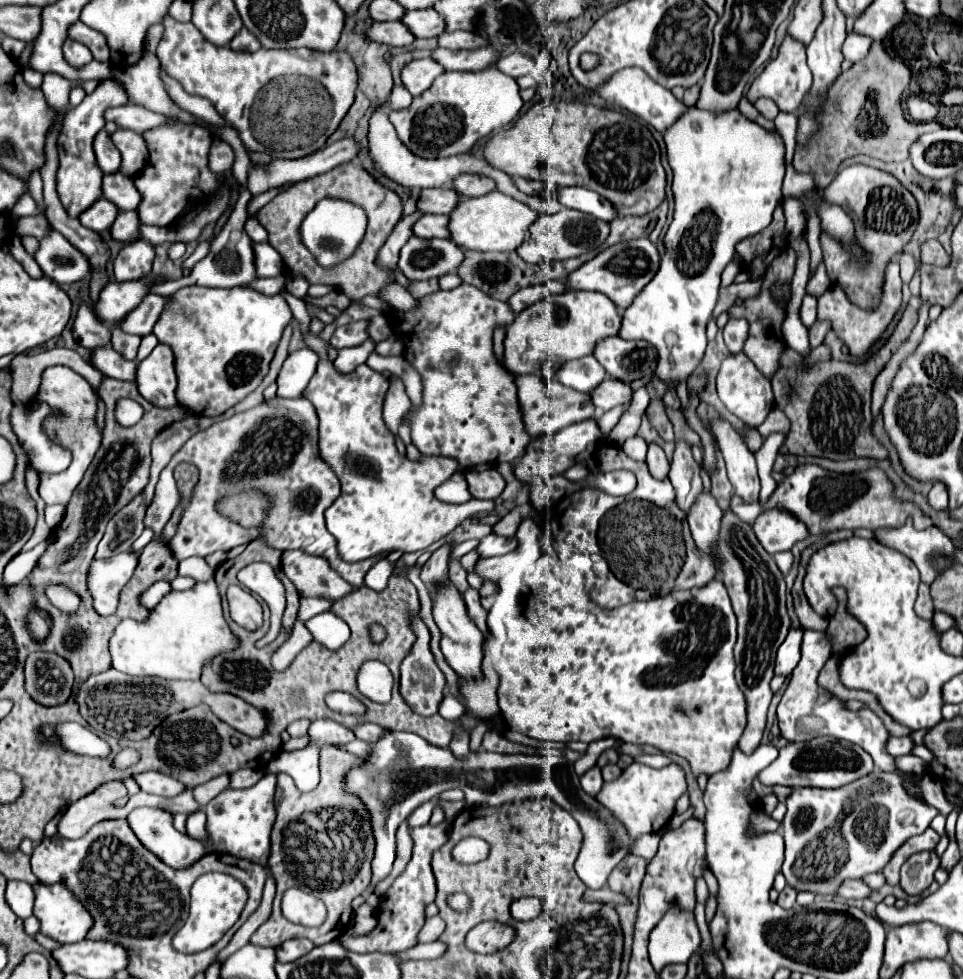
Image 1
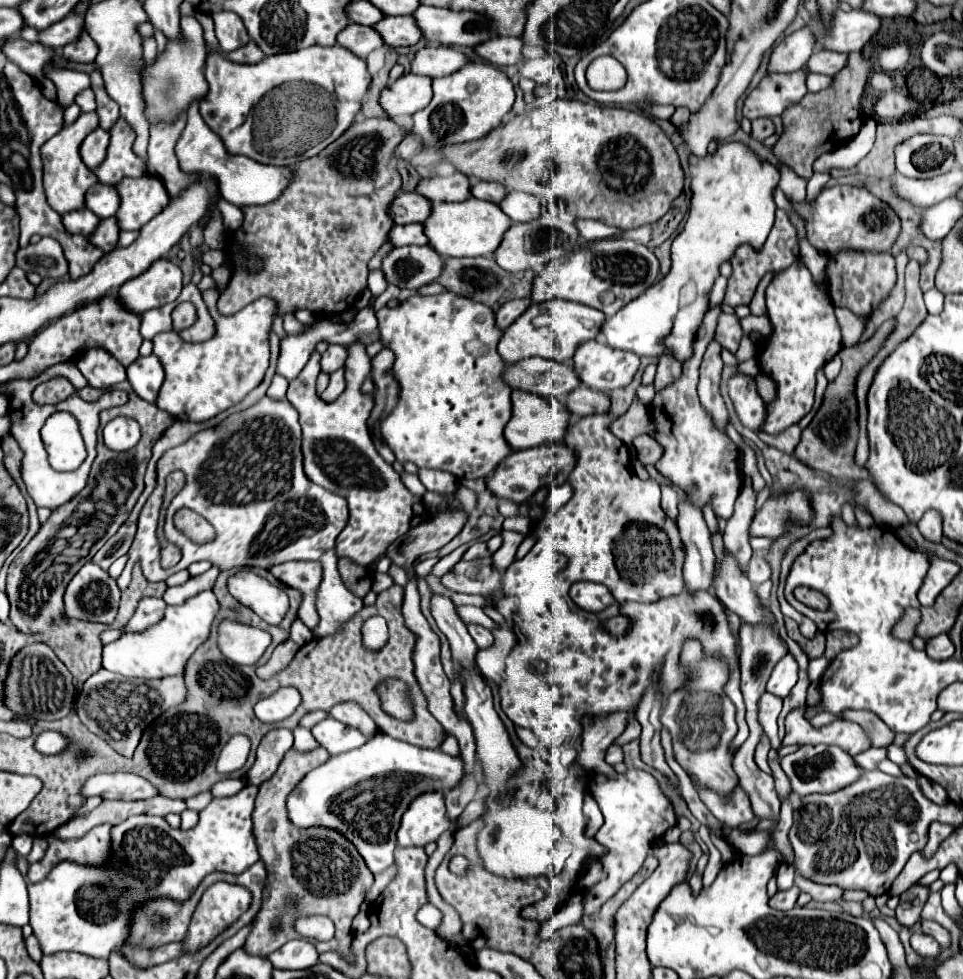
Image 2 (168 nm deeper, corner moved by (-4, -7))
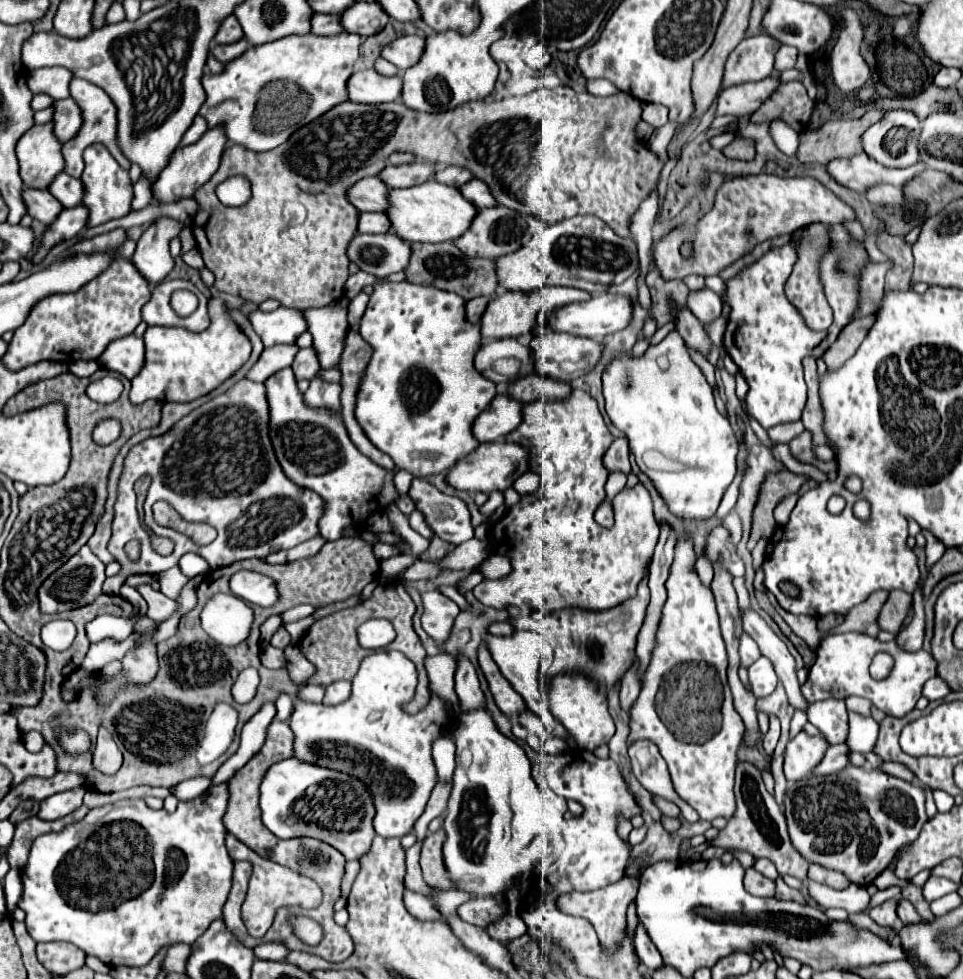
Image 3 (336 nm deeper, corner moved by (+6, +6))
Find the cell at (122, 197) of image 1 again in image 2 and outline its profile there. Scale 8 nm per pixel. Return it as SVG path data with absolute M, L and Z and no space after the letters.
M96 183L86 191L84 207L88 211L92 211L96 217L106 219L106 217L116 215L116 207L120 207L118 201L120 201L120 197L116 195L116 191L112 191L112 185Z

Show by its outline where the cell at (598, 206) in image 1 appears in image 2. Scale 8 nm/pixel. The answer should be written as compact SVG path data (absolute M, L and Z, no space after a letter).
M520 191L508 193L498 205L512 219L512 223L532 221L532 219L536 219L536 215L542 215L542 211L544 211L542 201L538 197L530 197Z

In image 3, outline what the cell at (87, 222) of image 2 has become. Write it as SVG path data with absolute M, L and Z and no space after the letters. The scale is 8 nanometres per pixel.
M26 188L22 194L28 214L34 220L40 220L44 224L54 222L54 218L58 218L58 212L64 210L64 206L58 206L58 200L48 192L48 190L30 190Z

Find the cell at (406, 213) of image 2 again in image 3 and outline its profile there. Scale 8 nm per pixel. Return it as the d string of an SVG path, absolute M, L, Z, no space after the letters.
M362 178L348 196L360 212L386 212L390 208L390 188L380 178Z

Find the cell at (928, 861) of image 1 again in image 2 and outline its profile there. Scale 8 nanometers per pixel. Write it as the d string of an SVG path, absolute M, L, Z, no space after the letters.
M912 885L912 889L904 891L900 895L900 903L896 907L896 921L904 927L912 927L916 921L920 921L920 911L928 899L928 889L920 885Z

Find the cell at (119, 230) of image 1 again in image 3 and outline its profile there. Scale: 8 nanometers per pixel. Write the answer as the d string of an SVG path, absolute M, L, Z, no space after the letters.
M76 206L76 208L66 208L62 210L62 214L56 218L54 224L50 224L50 228L46 230L44 238L42 238L42 246L38 248L38 252L32 256L34 264L40 264L46 256L46 252L62 242L62 240L70 240L74 238L78 232L82 232L88 224L88 210L86 206Z

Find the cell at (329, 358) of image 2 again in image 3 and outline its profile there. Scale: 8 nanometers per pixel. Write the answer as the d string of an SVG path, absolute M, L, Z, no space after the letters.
M310 346L310 348L304 348L304 350L298 350L296 358L294 358L294 374L296 374L296 380L302 380L302 378L312 378L318 374L320 370L320 362L318 362L318 354L316 350Z

